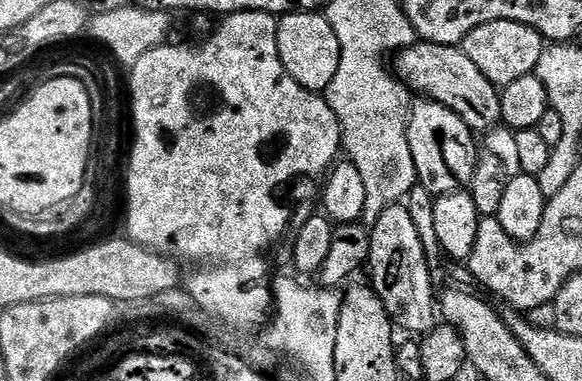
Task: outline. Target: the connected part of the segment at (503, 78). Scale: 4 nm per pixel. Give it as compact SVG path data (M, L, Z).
M496 18L492 22L481 22L472 32L462 38L460 48L489 82L505 84L512 80L522 79L526 75L534 74L541 60L543 61L545 39L538 31L525 26L511 18Z

